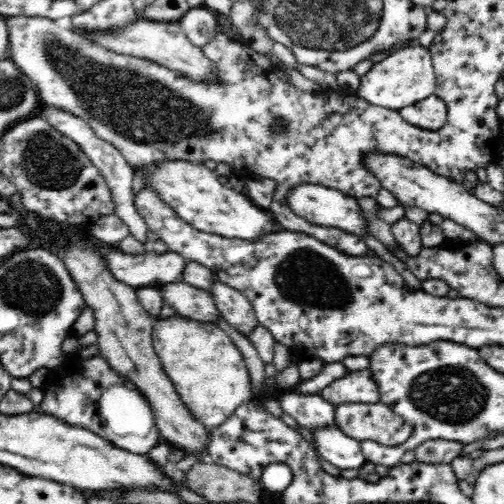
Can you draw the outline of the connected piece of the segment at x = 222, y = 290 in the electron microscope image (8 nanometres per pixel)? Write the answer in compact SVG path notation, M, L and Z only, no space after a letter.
M215 280L211 295L221 317L240 334L248 336L251 330L259 325L251 302L242 292Z

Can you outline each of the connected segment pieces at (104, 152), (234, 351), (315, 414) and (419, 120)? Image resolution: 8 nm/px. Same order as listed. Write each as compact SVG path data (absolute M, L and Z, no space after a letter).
M41 105L36 112L37 116L44 119L50 126L53 126L62 136L68 136L68 139L74 141L82 152L98 167L100 174L106 179L106 185L112 191L112 201L114 201L114 214L118 216L121 221L124 221L130 229L130 235L136 237L138 241L146 244L146 234L148 234L148 225L144 217L140 215L138 209L134 204L134 197L132 195L132 178L134 178L134 170L122 154L106 140L101 140L98 135L90 128L90 125L84 119L73 115L72 113L62 110L61 108Z
M177 315L167 319L157 318L153 327L153 349L159 356L165 373L174 382L174 388L178 390L182 403L208 430L226 422L238 407L246 404L254 396L249 370L240 349L230 339L230 335L214 323L203 323Z
M281 391L278 397L283 412L296 420L299 426L310 430L335 424L335 405L324 400L321 394Z
M433 93L412 106L400 109L398 113L414 127L436 131L446 124L447 104Z

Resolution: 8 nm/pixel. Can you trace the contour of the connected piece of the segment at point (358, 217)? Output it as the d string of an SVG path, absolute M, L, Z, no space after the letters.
M303 182L294 186L286 195L288 195L286 201L291 210L314 224L339 228L361 238L364 236L364 232L368 231L362 208L358 205L357 198L353 196L348 196L336 189L326 188L321 184L304 184Z

